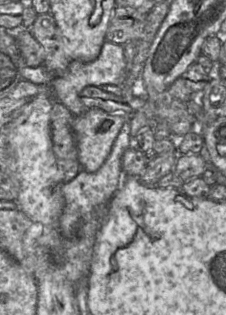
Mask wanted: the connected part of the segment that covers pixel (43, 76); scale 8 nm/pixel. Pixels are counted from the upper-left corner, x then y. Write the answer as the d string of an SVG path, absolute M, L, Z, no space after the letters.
M105 41L97 59L92 62L71 61L67 70L60 76L54 76L43 66L35 68L23 66L20 74L23 80L27 80L35 85L47 85L50 87L55 102L59 102L67 107L74 116L80 116L87 110L80 100L80 93L85 87L120 86L125 82L126 62L123 46Z

